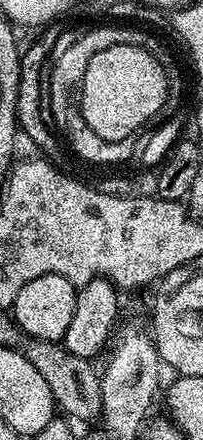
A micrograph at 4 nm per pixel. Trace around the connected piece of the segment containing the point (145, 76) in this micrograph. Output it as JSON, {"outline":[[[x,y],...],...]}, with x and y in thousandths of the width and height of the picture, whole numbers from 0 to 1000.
{"outline":[[[542,102],[542,111],[473,116],[463,130],[443,130],[443,148],[424,148],[384,214],[399,264],[424,284],[522,320],[596,320],[665,309],[690,286],[729,284],[739,266],[759,266],[837,223],[828,202],[837,205],[828,164],[808,161],[734,116],[680,102]]]}

